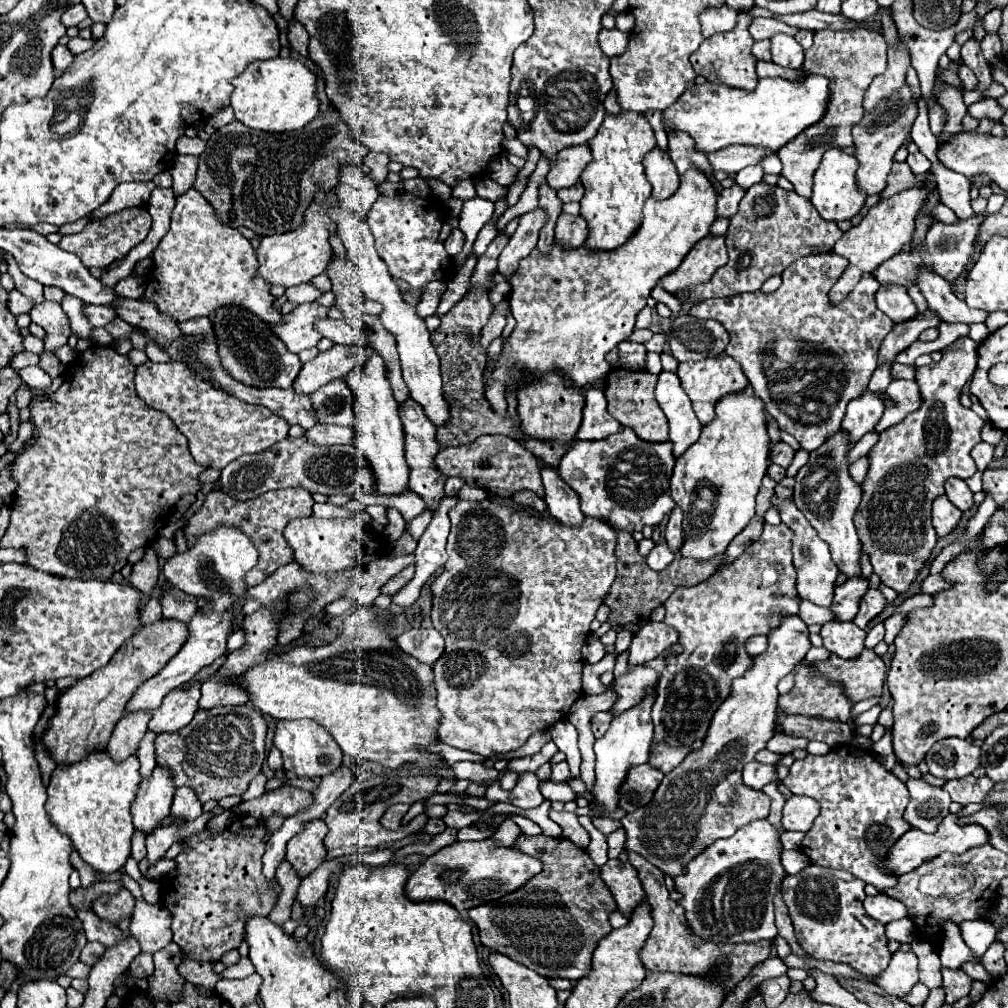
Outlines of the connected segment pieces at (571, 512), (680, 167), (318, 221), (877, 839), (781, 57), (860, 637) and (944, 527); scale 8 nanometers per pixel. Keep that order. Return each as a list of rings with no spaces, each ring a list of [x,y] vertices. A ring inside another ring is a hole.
[[[541,468],[541,478],[545,486],[545,502],[549,514],[565,526],[583,524],[585,514],[579,508],[579,496],[557,476],[555,470]]]
[[[673,132],[673,134],[669,134],[669,148],[667,150],[669,150],[669,156],[671,156],[673,164],[677,166],[677,172],[685,174],[689,168],[699,168],[711,180],[713,188],[717,192],[721,192],[723,186],[713,176],[713,170],[711,170],[711,166],[707,162],[707,156],[701,154],[701,152],[697,152],[695,144],[691,144],[691,142],[693,140],[685,132]]]
[[[313,202],[307,208],[305,224],[299,230],[275,234],[261,238],[257,248],[257,274],[267,280],[271,286],[281,284],[283,288],[291,288],[303,282],[309,282],[313,276],[323,274],[329,258],[331,258],[331,246],[329,246],[329,234],[335,230],[335,224],[325,214],[325,208],[317,202]]]
[[[847,746],[835,748],[823,756],[807,754],[803,760],[793,762],[783,784],[793,794],[811,796],[821,804],[815,826],[801,842],[801,850],[809,856],[811,864],[847,870],[865,884],[873,884],[879,892],[895,888],[899,876],[885,872],[883,860],[899,836],[911,828],[903,820],[909,792],[905,782],[893,772],[887,772],[873,752]],[[879,828],[887,830],[883,832]]]
[[[783,32],[773,34],[771,38],[771,56],[773,62],[785,68],[799,68],[803,64],[803,48],[799,48],[799,44],[795,44],[795,38]]]
[[[827,622],[821,628],[821,638],[823,646],[841,658],[857,658],[865,648],[865,630],[853,622]]]
[[[943,494],[933,500],[931,516],[933,516],[933,528],[937,530],[937,536],[945,536],[957,526],[961,518],[961,510],[955,508],[955,504],[951,504],[951,500],[947,500],[947,496]]]

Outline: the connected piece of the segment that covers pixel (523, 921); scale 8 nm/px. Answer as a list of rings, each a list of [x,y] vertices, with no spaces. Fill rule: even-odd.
[[[519,834],[515,840],[515,848],[541,860],[543,872],[533,876],[527,884],[523,884],[515,892],[499,898],[497,902],[487,902],[471,908],[467,916],[479,928],[479,938],[483,946],[501,952],[519,964],[525,964],[527,968],[535,970],[545,978],[567,978],[571,982],[577,982],[579,978],[589,974],[591,954],[599,944],[599,940],[613,930],[609,924],[609,912],[617,908],[613,894],[601,880],[599,866],[595,866],[589,854],[577,844],[573,844],[569,838],[551,838],[545,834],[539,836]]]

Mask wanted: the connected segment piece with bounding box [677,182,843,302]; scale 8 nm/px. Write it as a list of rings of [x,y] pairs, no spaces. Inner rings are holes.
[[[765,182],[753,184],[739,202],[737,214],[729,220],[725,234],[729,262],[723,268],[717,268],[709,282],[691,286],[679,292],[677,298],[693,302],[733,296],[737,292],[757,292],[767,278],[781,274],[795,260],[809,254],[831,252],[841,236],[843,232],[839,226],[831,220],[823,220],[819,212],[815,212],[815,206],[797,192],[769,186]]]

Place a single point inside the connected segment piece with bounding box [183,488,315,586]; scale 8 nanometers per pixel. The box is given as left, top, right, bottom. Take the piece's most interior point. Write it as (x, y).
(263, 519)

